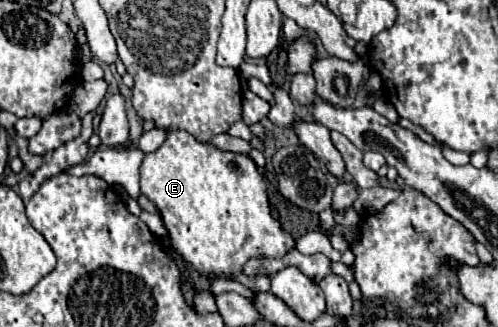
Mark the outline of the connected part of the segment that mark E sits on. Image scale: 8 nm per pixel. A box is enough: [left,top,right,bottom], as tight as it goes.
[140,129,294,279]

